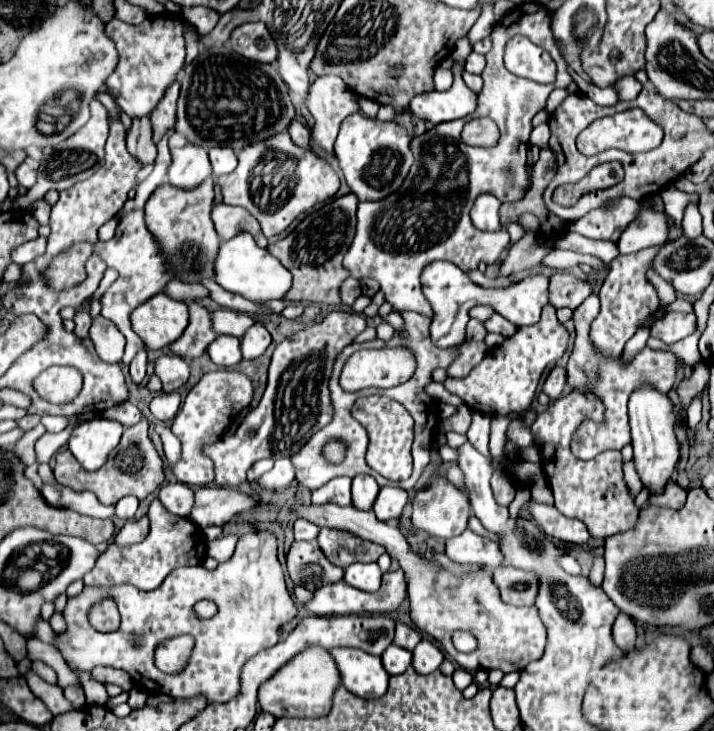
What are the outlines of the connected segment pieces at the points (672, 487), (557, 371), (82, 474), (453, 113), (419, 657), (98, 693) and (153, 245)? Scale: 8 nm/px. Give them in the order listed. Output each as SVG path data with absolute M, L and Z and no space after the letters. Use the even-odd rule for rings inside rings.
M669 481L669 485L665 485L663 493L649 497L649 505L669 507L669 509L681 509L685 505L685 497L687 497L687 491L681 489L677 483Z
M555 366L555 369L551 369L548 377L543 385L543 391L549 395L551 401L559 399L565 391L566 385L566 370L560 366Z
M143 419L141 423L129 427L123 431L123 437L121 437L121 443L113 449L113 453L109 455L107 463L97 469L97 471L87 471L83 469L77 459L65 449L65 451L59 451L57 455L57 465L53 469L55 473L55 479L73 489L73 491L91 491L97 495L97 499L103 503L103 505L115 505L121 497L125 495L133 495L137 497L139 501L143 501L149 493L153 493L155 489L159 489L159 485L163 483L163 461L149 437L149 431L147 431L147 419Z
M457 61L453 67L453 85L449 91L429 91L411 99L409 111L433 125L469 117L477 109L477 95L463 81L463 63Z
M423 639L415 649L413 649L413 669L421 675L433 673L439 669L439 665L443 663L443 653L439 647L435 647L431 641Z
M77 671L77 675L87 697L87 705L105 705L111 699L109 693L105 691L105 685L99 681L93 681L89 671Z
M131 211L127 217L123 217L117 225L115 237L107 243L97 241L97 245L89 245L89 253L97 253L107 267L115 269L119 273L119 277L109 285L109 289L101 295L101 315L109 321L113 321L119 331L125 335L127 345L125 345L125 355L123 355L123 363L129 365L131 359L145 349L145 343L141 341L141 337L131 329L129 323L129 313L141 305L143 301L147 301L149 297L153 297L155 293L161 293L165 289L165 285L173 279L171 273L171 265L167 261L167 257L163 257L161 245L157 243L157 239L149 233L147 225L145 225L145 217L143 211Z

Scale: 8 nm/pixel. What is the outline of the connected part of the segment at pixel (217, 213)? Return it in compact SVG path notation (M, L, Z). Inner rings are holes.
M219 203L219 205L213 207L211 217L213 217L213 223L215 223L215 231L221 239L231 239L237 233L247 231L247 233L253 235L257 245L267 247L267 237L261 233L259 221L253 215L249 215L245 209Z

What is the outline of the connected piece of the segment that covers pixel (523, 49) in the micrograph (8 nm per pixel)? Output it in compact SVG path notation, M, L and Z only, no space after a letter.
M521 35L511 37L509 45L505 45L505 67L511 73L537 83L555 81L555 63L549 53Z

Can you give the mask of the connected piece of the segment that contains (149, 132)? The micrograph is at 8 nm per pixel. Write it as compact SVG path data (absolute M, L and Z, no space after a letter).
M135 117L129 133L127 133L127 149L133 157L143 161L145 165L153 163L157 157L157 147L153 141L153 129L149 117Z

